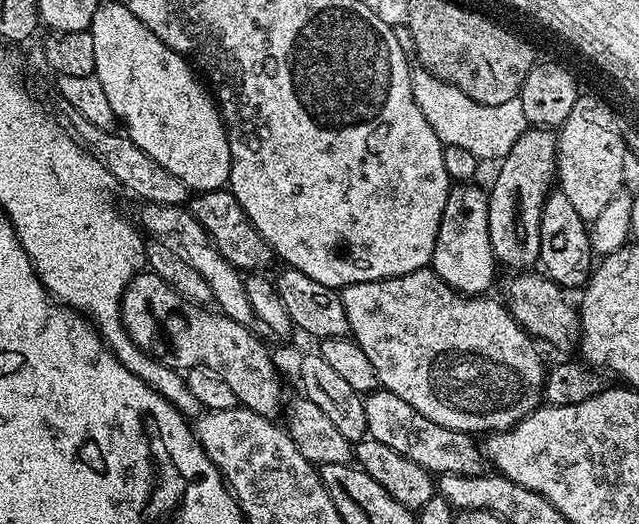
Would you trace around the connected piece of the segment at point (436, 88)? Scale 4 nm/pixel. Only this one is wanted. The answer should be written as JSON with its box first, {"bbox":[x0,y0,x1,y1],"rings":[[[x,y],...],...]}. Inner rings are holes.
{"bbox":[410,65,528,161],"rings":[[[421,65],[411,70],[410,80],[416,105],[420,105],[420,113],[428,117],[428,125],[432,125],[438,140],[448,147],[460,145],[460,149],[468,149],[468,153],[472,153],[480,161],[505,159],[512,145],[516,145],[516,141],[520,141],[520,137],[528,130],[521,98],[504,101],[504,105],[480,105],[472,101],[468,93],[464,93],[456,85],[437,79]]]}

